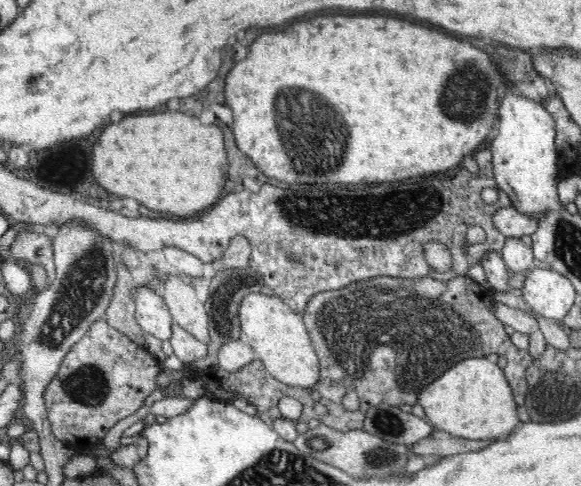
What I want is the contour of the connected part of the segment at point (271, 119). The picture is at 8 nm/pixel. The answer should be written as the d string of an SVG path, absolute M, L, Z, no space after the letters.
M318 16L302 20L284 32L262 34L258 42L252 44L246 62L238 62L226 82L226 98L234 112L234 134L240 150L250 154L258 172L264 172L272 182L282 180L288 184L362 184L362 182L404 182L410 178L422 178L430 174L460 170L464 158L474 156L482 144L486 144L490 132L498 124L498 90L500 80L492 60L468 42L454 40L438 30L428 30L402 20L390 20L382 16Z

